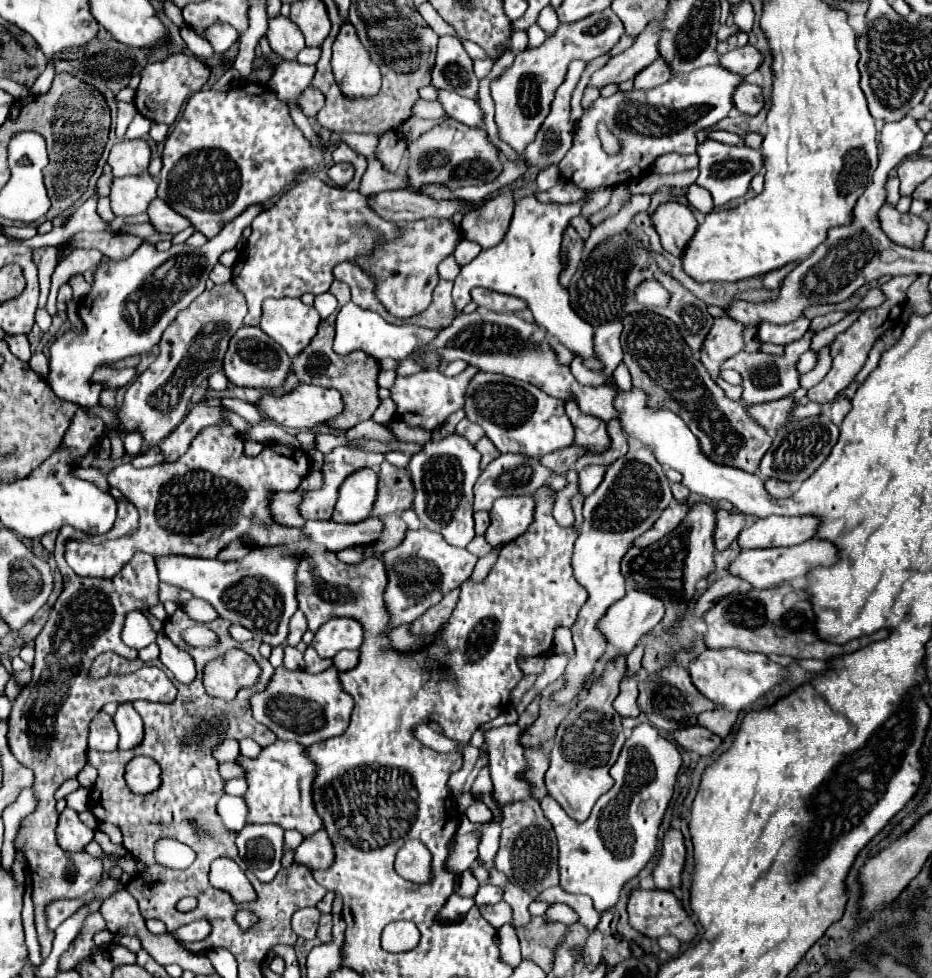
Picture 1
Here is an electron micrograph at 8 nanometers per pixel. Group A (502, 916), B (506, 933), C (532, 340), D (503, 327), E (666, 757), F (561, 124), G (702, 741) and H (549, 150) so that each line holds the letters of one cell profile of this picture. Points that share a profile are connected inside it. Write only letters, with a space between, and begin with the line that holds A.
A
B
C D
E
F H
G

